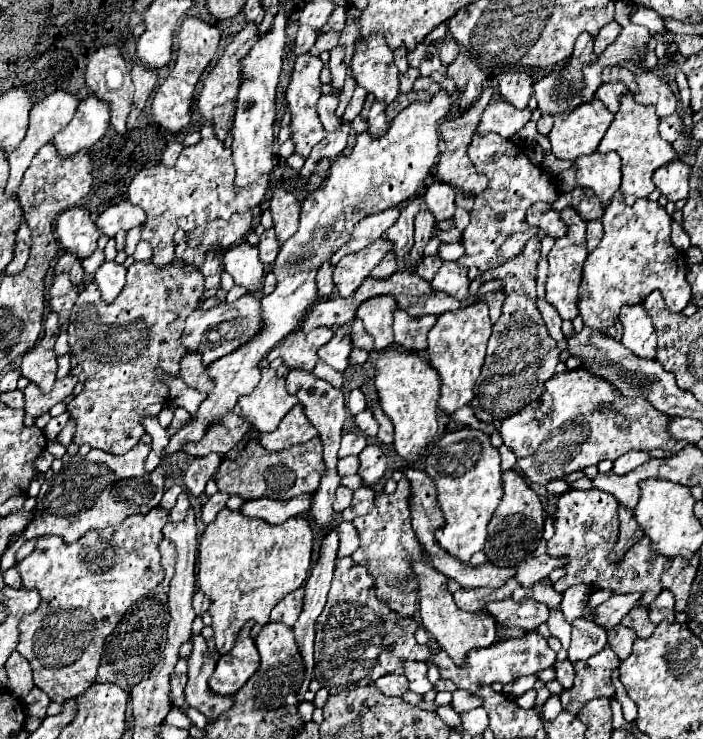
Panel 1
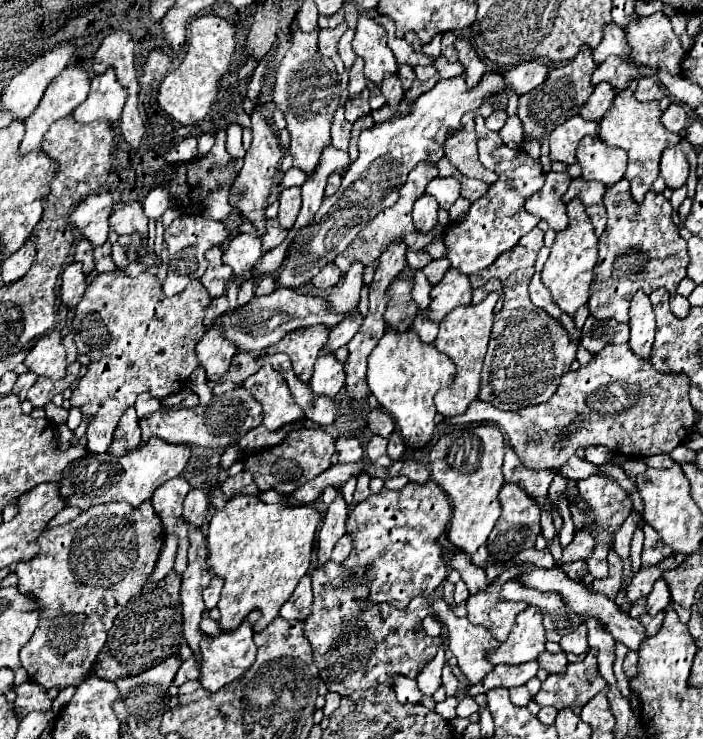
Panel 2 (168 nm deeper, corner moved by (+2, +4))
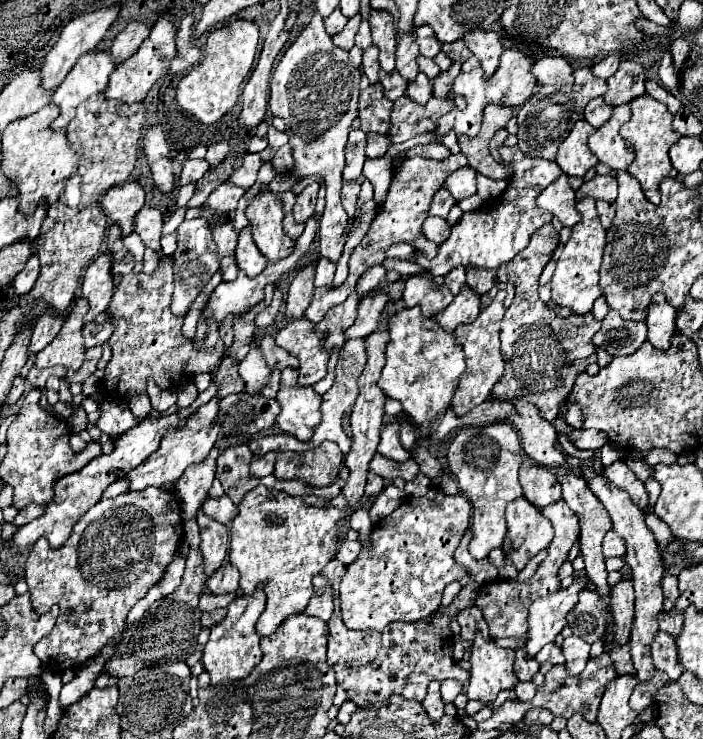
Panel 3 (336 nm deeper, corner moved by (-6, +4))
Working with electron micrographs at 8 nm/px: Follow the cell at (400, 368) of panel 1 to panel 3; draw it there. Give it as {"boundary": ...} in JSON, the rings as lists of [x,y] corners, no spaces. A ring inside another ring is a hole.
{"boundary":[[[419,307],[413,309],[403,309],[397,311],[391,317],[389,323],[389,343],[387,343],[387,363],[381,371],[381,379],[379,379],[379,387],[383,389],[383,393],[391,399],[397,399],[403,405],[403,413],[411,419],[411,423],[417,427],[417,431],[427,437],[429,433],[433,433],[439,423],[441,417],[445,415],[451,397],[455,393],[455,387],[459,383],[461,373],[465,371],[465,355],[461,345],[455,341],[455,333],[447,333],[443,331],[443,327],[439,327],[439,323],[435,319],[427,319],[421,315]]]}

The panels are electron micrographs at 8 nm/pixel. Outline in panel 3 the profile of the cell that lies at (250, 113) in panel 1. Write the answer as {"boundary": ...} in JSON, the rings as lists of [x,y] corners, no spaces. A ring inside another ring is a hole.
{"boundary":[[[259,189],[259,193],[249,199],[245,215],[251,221],[253,239],[261,253],[267,259],[287,257],[293,241],[281,229],[283,201],[273,191]]]}

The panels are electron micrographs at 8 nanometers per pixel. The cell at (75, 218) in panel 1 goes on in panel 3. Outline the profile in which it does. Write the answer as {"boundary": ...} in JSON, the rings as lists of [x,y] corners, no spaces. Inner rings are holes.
{"boundary":[[[123,183],[109,189],[103,195],[101,205],[109,221],[119,225],[121,235],[127,237],[133,227],[133,217],[143,207],[143,201],[145,201],[145,193],[139,183]]]}

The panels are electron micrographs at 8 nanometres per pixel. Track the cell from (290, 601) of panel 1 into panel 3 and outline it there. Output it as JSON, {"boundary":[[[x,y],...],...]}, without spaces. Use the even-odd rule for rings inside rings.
{"boundary":[[[317,575],[313,579],[313,597],[309,599],[309,605],[305,607],[307,615],[319,617],[323,621],[329,621],[329,617],[333,615],[333,595],[331,595],[331,587],[327,585],[327,579]]]}

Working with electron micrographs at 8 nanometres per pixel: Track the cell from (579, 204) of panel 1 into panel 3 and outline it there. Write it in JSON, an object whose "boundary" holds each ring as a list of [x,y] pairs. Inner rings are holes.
{"boundary":[[[595,175],[591,181],[585,181],[577,189],[577,199],[583,199],[583,197],[615,201],[615,197],[617,197],[617,179],[615,179],[615,175]]]}

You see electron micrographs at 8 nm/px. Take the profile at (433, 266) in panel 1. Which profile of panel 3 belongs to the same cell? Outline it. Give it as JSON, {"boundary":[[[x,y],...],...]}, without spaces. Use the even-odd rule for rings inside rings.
{"boundary":[[[459,265],[459,267],[451,269],[451,271],[445,275],[445,285],[449,287],[449,291],[451,291],[453,295],[457,295],[459,289],[461,289],[461,285],[465,285],[465,267]]]}

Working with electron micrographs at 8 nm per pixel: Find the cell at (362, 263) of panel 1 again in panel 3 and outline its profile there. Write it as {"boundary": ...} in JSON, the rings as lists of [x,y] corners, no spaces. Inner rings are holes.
{"boundary":[[[355,289],[355,291],[347,297],[345,303],[331,307],[331,309],[325,313],[323,321],[319,321],[317,329],[327,333],[327,341],[325,341],[325,347],[327,347],[327,349],[335,349],[335,347],[341,349],[341,347],[343,347],[343,343],[345,343],[343,331],[355,321],[359,301],[361,301],[361,295],[359,295],[359,291]]]}

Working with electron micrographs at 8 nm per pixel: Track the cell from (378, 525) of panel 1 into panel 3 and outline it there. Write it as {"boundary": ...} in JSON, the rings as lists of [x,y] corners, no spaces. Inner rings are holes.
{"boundary":[[[431,491],[431,497],[407,497],[401,507],[397,507],[389,517],[381,519],[373,531],[371,531],[371,537],[369,537],[369,543],[363,545],[361,553],[359,553],[359,559],[355,559],[355,563],[351,563],[347,567],[347,573],[341,581],[341,587],[339,587],[339,601],[341,601],[341,617],[343,617],[343,623],[349,627],[349,629],[383,629],[387,623],[391,621],[407,621],[407,623],[413,623],[413,621],[419,621],[427,615],[431,615],[433,611],[437,611],[437,607],[441,605],[441,595],[443,595],[443,589],[447,583],[451,581],[457,581],[461,579],[467,571],[463,567],[459,567],[453,559],[453,553],[461,541],[461,537],[465,535],[465,531],[469,529],[469,519],[471,519],[471,503],[469,499],[463,495],[463,493],[457,493],[457,495],[445,495],[443,491]]]}

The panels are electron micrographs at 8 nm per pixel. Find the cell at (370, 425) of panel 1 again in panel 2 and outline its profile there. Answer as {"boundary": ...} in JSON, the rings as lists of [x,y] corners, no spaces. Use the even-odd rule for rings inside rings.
{"boundary":[[[369,411],[367,413],[367,423],[369,429],[381,437],[389,437],[395,431],[395,421],[391,419],[391,415],[387,415],[385,411]]]}

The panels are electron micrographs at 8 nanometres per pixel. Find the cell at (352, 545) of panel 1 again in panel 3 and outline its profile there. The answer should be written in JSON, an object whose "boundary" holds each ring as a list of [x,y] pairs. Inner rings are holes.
{"boundary":[[[345,539],[345,541],[341,543],[341,547],[339,547],[339,551],[337,551],[335,557],[337,557],[341,563],[351,565],[351,563],[357,559],[359,551],[361,551],[361,543],[359,543],[359,541],[349,541],[349,539]]]}

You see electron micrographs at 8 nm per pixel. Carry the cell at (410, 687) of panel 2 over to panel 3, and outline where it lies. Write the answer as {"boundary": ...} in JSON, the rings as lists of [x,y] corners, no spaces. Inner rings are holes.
{"boundary":[[[431,681],[427,689],[427,699],[423,699],[423,709],[431,719],[439,719],[443,715],[443,699],[439,695],[439,681]]]}

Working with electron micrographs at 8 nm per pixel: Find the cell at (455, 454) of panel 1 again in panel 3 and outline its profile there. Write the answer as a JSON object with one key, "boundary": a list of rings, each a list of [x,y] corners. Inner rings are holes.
{"boundary":[[[501,421],[483,427],[461,429],[447,449],[447,467],[451,477],[457,481],[461,493],[473,505],[471,519],[471,541],[469,551],[475,559],[485,559],[491,549],[501,547],[505,537],[505,505],[517,497],[521,497],[521,485],[517,479],[517,471],[521,467],[523,453],[517,431]]]}

